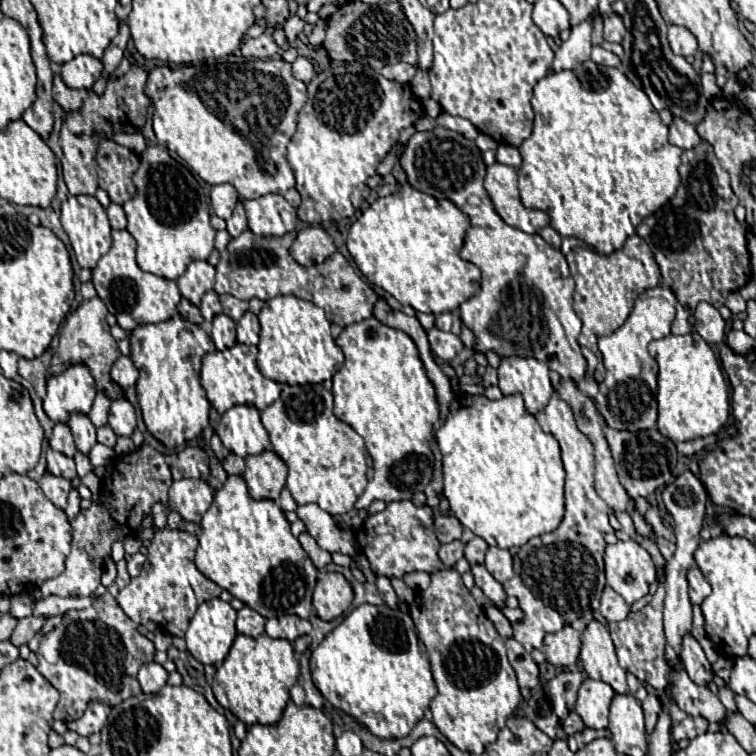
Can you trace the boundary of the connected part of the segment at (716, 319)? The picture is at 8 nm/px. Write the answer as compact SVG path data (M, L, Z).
M699 302L695 310L695 330L705 342L719 344L725 336L725 320L709 302Z

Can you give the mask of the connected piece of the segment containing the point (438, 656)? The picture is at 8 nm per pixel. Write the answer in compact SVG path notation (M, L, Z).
M455 568L431 574L429 588L415 596L409 614L415 618L419 640L431 658L431 672L437 686L437 696L429 706L433 724L459 750L483 754L485 746L497 740L497 732L521 700L517 676L507 660L505 640L465 588Z

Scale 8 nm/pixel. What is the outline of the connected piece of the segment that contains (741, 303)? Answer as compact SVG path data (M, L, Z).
M735 292L735 294L731 294L731 298L727 298L727 302L725 302L725 306L733 312L733 314L739 314L739 312L745 312L745 300L743 300L743 296L739 294L739 292Z

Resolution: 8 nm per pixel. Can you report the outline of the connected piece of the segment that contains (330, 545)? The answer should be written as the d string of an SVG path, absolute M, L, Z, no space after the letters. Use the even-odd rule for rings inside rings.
M307 504L307 506L299 506L297 508L297 516L305 522L307 532L319 542L321 548L333 552L341 552L341 554L349 554L351 558L355 558L359 554L357 542L349 542L343 538L339 526L335 524L333 516L327 514L325 510L321 510L315 504Z

